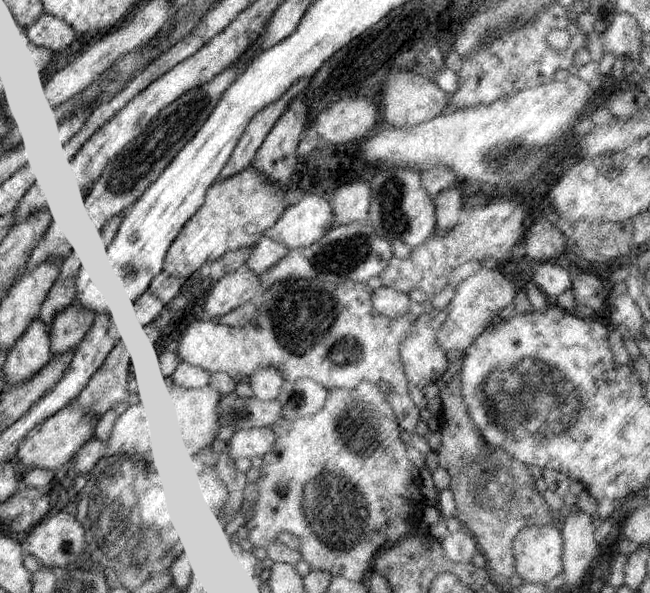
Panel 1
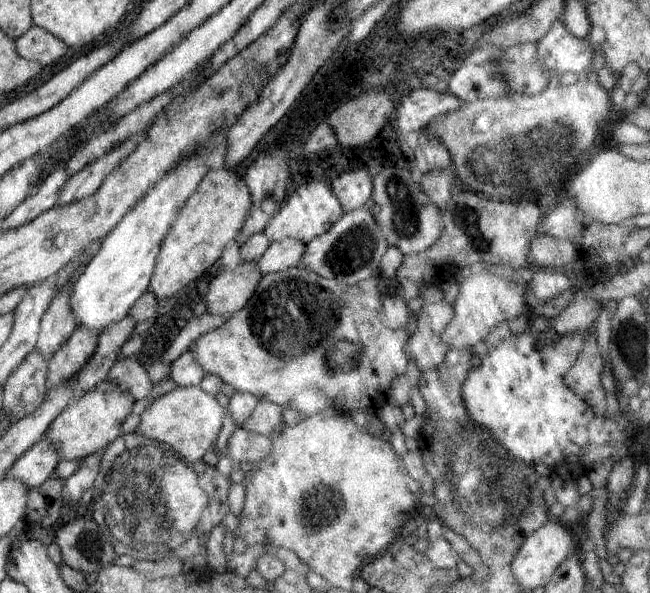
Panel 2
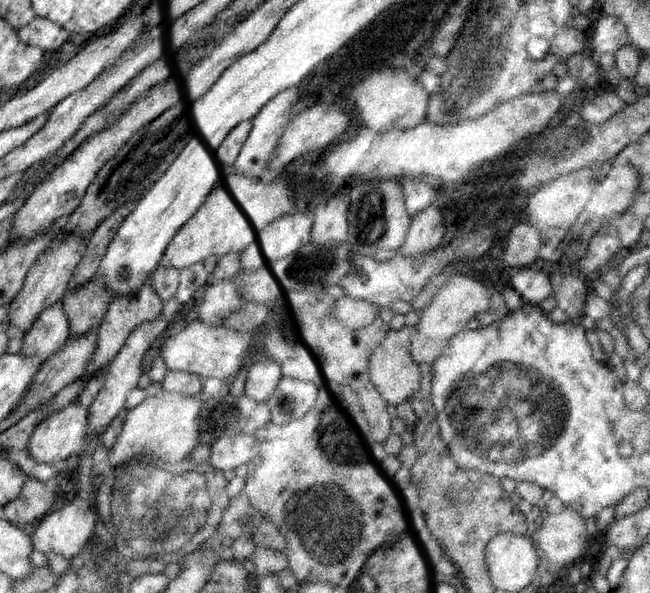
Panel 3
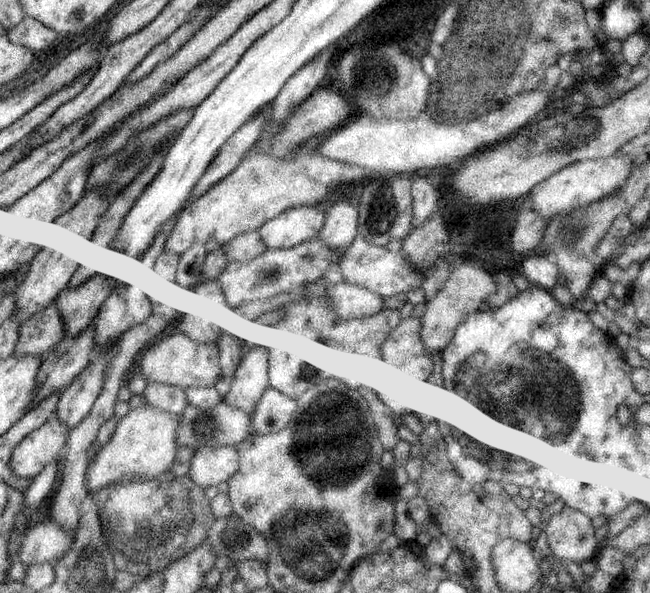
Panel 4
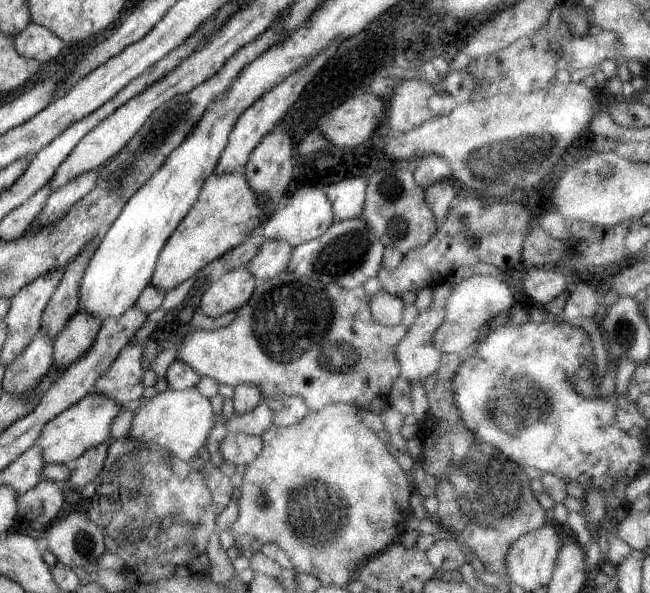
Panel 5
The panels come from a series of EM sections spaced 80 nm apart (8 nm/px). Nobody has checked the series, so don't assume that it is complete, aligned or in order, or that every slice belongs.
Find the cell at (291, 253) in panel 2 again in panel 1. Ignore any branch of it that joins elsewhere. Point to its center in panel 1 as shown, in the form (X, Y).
(268, 253)

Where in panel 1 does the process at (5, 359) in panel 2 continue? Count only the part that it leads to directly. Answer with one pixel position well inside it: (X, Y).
(21, 307)

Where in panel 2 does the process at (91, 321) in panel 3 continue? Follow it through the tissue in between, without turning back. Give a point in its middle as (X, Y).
(82, 345)

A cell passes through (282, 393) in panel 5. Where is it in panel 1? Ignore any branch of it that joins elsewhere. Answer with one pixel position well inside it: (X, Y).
(320, 331)

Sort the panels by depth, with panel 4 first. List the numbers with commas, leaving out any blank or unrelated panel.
4, 3, 1, 5, 2

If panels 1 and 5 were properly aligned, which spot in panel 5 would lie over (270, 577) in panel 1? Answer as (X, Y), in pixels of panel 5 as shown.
(250, 586)

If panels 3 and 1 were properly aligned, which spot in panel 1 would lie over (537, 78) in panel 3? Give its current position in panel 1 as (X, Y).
(554, 71)

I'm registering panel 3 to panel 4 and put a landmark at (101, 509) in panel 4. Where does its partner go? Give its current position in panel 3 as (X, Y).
(112, 496)

